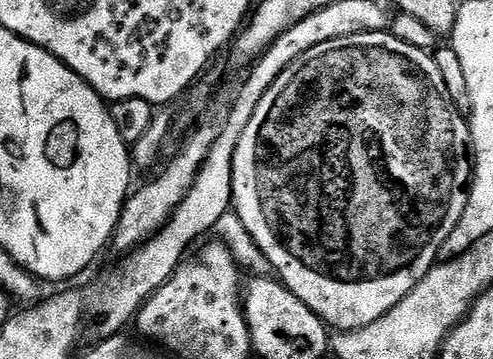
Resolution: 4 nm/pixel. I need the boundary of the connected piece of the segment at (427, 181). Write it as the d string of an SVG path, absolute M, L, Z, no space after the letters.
M370 31L353 37L341 37L337 41L325 41L325 45L317 45L317 49L313 49L309 55L297 57L297 61L293 61L293 65L289 65L289 69L282 71L277 77L277 81L273 81L269 93L265 93L265 97L261 97L261 105L257 105L257 109L253 113L253 121L249 121L249 125L245 125L245 133L241 133L241 141L237 145L237 153L233 157L233 193L231 194L231 202L235 214L241 217L241 221L245 221L245 229L249 229L253 241L257 241L261 253L265 253L265 257L272 265L274 274L278 276L284 285L297 298L305 301L305 305L309 305L309 309L313 309L315 316L322 319L328 328L339 333L356 331L365 325L373 325L373 321L385 317L385 313L389 313L389 309L393 309L393 305L400 303L435 266L439 259L441 245L445 245L445 237L449 237L449 233L453 233L453 229L457 225L457 221L461 221L461 213L465 213L465 205L469 201L471 180L473 178L473 155L469 150L470 147L470 122L465 118L464 112L459 111L453 105L453 101L449 97L449 89L445 89L445 81L441 77L441 72L437 70L435 60L428 52L413 49L413 45L405 45L405 41L401 41L396 35L387 31Z

